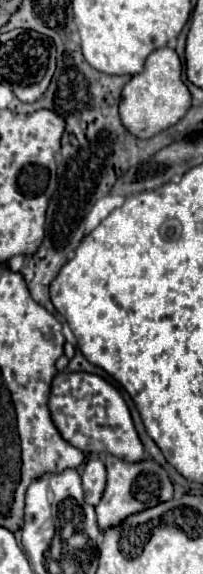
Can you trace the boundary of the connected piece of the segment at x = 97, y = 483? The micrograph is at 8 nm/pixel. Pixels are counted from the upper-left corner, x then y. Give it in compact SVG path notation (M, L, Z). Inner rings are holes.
M89 458L83 466L83 490L85 500L93 506L99 504L105 490L105 464L101 458Z

